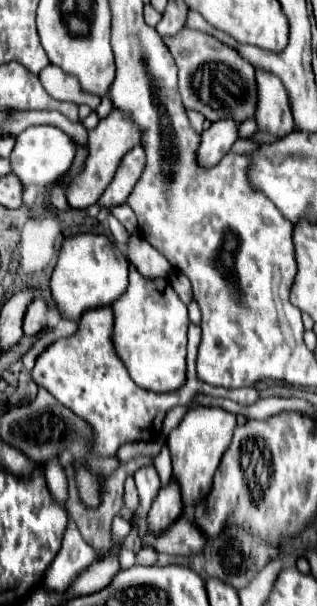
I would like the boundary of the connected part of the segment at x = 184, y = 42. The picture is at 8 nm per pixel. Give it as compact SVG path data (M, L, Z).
M180 30L164 42L176 60L180 96L186 108L202 112L210 122L222 118L232 118L236 122L254 118L254 108L258 104L256 70L238 54L238 50L198 30Z

